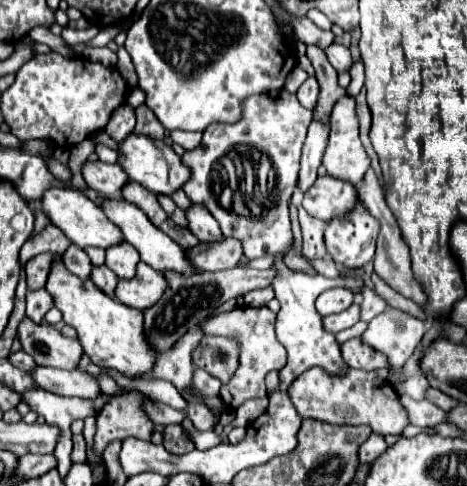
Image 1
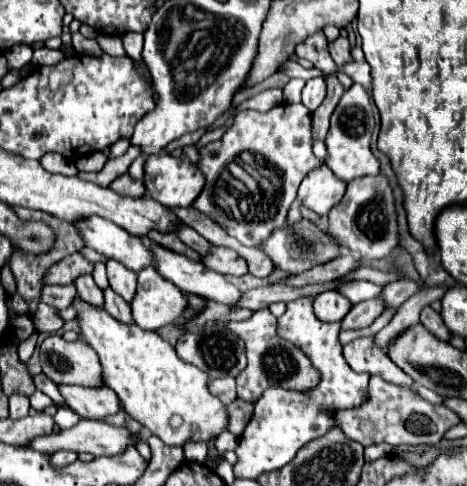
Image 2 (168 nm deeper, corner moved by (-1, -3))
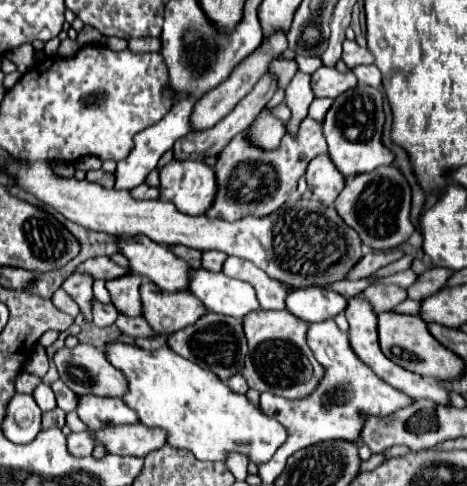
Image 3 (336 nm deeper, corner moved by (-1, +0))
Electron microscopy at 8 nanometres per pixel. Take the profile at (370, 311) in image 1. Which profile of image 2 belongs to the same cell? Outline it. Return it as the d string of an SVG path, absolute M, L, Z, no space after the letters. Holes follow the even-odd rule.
M400 279L396 283L388 283L382 291L380 297L384 297L388 307L400 307L408 297L412 297L416 291L420 289L420 283L412 281L412 279Z

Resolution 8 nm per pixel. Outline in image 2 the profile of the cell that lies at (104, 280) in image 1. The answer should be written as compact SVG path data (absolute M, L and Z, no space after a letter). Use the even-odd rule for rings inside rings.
M108 287L104 291L104 309L120 323L126 323L126 325L134 325L134 319L132 319L132 311L130 311L130 305L122 301L122 297L116 297L116 293L112 293L112 289Z

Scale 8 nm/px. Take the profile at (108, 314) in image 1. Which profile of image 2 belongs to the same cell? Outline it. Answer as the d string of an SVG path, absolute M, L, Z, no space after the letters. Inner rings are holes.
M76 299L72 307L78 309L78 319L82 327L82 339L98 353L104 383L118 395L122 409L136 419L140 425L150 429L152 435L160 437L166 445L178 445L184 447L188 441L204 441L210 443L220 433L228 431L228 409L226 405L216 399L208 389L208 375L200 371L198 367L184 363L174 347L166 343L156 331L144 331L138 325L120 325L120 321L114 321L104 309L88 309L84 301Z

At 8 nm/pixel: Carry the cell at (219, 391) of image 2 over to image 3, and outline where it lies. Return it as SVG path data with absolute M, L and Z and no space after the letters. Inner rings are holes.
M234 374L234 376L228 380L228 386L230 386L230 390L236 392L236 394L246 394L246 390L248 390L248 384L246 384L246 380L244 380L242 374Z

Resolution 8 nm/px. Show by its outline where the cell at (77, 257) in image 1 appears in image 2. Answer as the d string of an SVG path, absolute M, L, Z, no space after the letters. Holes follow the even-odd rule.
M92 275L88 277L78 277L76 279L76 289L78 289L78 295L84 303L92 305L92 307L102 307L104 305L104 295L102 291L98 289L98 285L92 281Z

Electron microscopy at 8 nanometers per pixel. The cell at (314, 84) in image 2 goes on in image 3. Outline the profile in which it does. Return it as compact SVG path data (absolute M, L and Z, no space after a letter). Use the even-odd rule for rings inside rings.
M322 66L312 74L312 92L316 98L338 98L354 86L356 76L352 72L340 74L336 68Z

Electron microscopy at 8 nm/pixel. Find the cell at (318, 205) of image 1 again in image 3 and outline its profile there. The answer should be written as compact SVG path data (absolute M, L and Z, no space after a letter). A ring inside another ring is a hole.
M316 156L308 164L306 182L308 182L310 192L320 202L324 202L324 206L332 204L344 188L344 176L336 170L336 166L332 166L328 156Z

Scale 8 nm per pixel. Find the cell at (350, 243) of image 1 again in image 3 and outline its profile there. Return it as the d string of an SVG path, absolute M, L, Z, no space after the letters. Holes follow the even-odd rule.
M378 166L376 170L372 170L368 174L358 174L358 176L346 178L346 186L340 192L340 196L336 198L334 206L336 206L336 212L340 214L340 218L344 220L344 224L352 226L352 230L356 230L356 234L360 236L362 244L372 250L398 248L414 232L414 226L410 228L410 224L412 224L410 222L410 186L404 180L404 176L398 172L396 166Z

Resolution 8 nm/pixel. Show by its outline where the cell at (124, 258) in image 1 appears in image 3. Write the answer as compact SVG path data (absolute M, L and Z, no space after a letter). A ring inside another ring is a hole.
M132 272L124 274L124 278L108 280L106 288L112 296L112 304L128 316L138 316L142 312L140 292L138 292L140 284L142 284L142 276L136 276Z

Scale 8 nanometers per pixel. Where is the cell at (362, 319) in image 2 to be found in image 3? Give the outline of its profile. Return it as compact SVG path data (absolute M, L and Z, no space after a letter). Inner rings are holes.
M368 286L360 296L372 304L376 314L382 314L406 300L406 290L400 286Z

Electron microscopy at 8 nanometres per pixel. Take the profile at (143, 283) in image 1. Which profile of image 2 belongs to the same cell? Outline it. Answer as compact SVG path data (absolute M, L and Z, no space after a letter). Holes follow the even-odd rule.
M142 269L138 273L136 297L130 307L138 327L156 331L174 325L188 309L188 301L184 291L172 281L166 281L154 269Z

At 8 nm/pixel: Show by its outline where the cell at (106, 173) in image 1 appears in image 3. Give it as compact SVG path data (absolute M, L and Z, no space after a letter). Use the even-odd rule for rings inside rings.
M148 184L136 186L136 190L130 190L130 194L132 194L132 198L140 198L140 200L148 200L148 198L158 198L160 196L158 188L152 188Z

